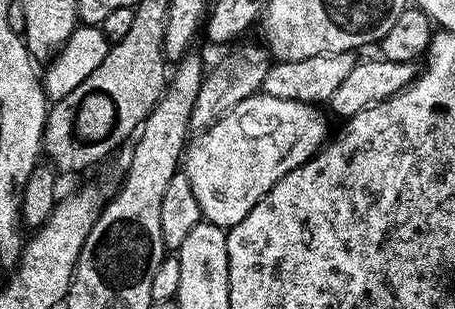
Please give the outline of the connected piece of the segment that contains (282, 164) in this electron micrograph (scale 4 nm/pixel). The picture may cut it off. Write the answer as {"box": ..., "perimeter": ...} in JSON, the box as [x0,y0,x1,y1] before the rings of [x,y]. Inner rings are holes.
{"box":[181,90,329,230],"perimeter":[[[260,90],[254,96],[237,102],[237,106],[213,122],[213,126],[198,133],[185,149],[181,171],[189,178],[189,186],[193,186],[193,195],[197,197],[197,206],[201,206],[203,220],[224,230],[237,226],[237,222],[241,222],[241,218],[245,218],[249,210],[253,210],[253,206],[273,190],[278,180],[297,170],[297,166],[306,160],[312,160],[329,139],[327,120],[319,112],[322,111],[314,104],[273,98]]]}

